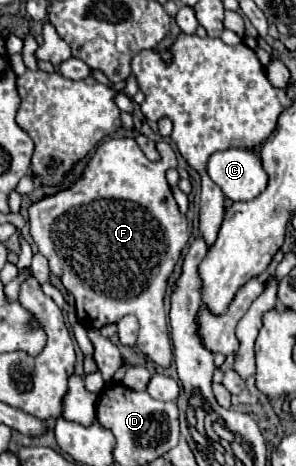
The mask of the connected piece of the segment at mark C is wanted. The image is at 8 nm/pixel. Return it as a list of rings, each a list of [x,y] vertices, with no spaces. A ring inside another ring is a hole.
[[[227,148],[215,152],[207,162],[209,178],[229,200],[253,200],[267,188],[267,172],[257,152]]]

